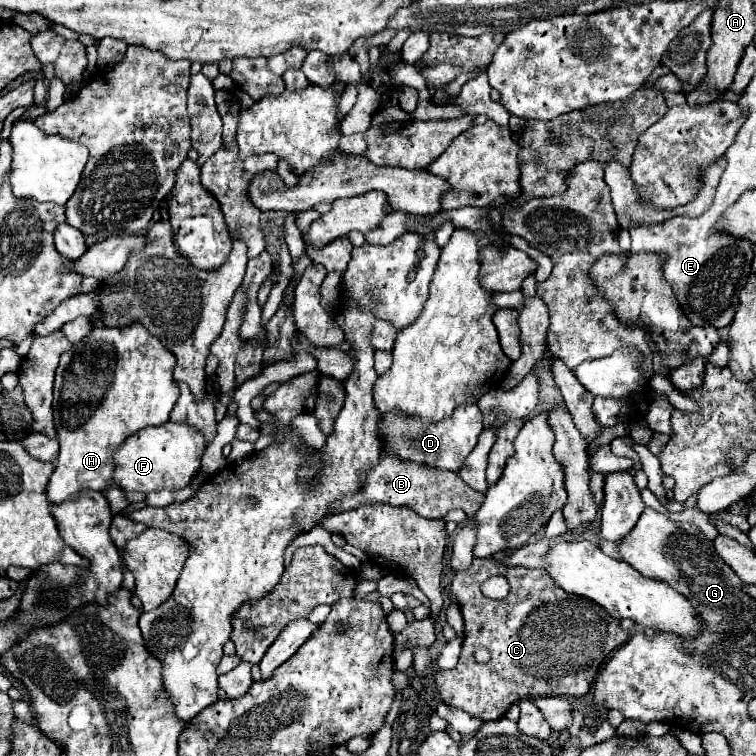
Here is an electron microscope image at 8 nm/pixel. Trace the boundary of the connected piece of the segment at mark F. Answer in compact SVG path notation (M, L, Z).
M164 423L130 435L114 453L114 481L124 491L160 491L186 487L200 469L204 437L186 423Z

